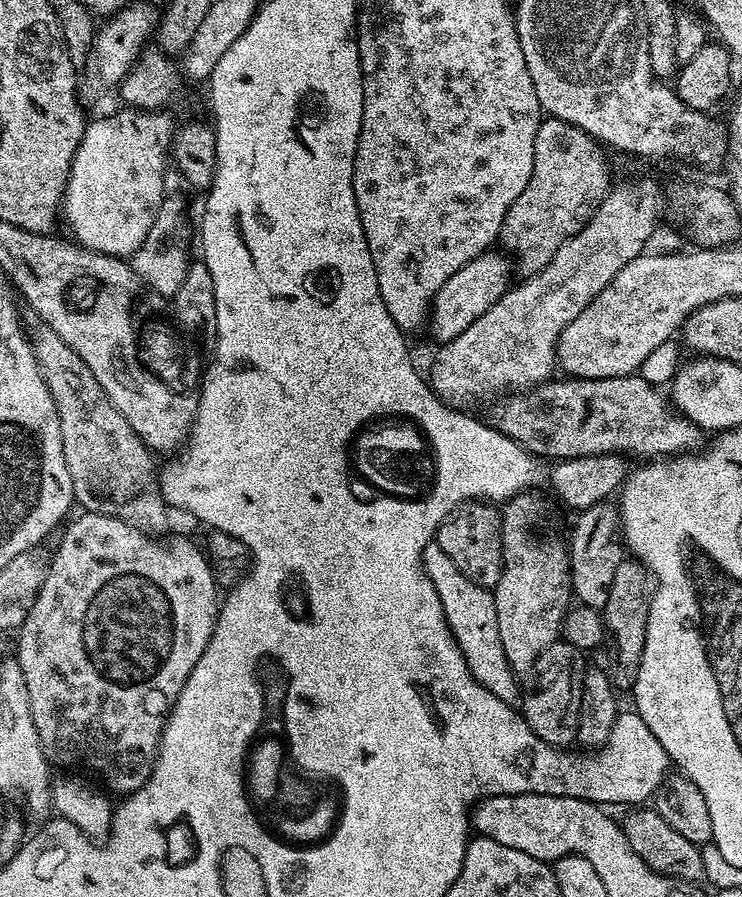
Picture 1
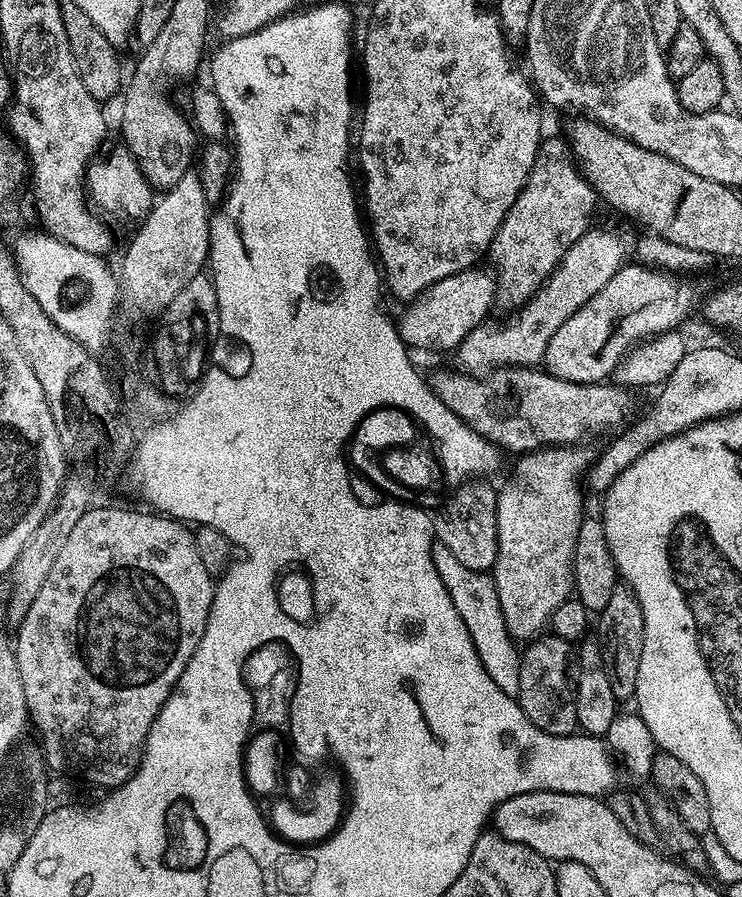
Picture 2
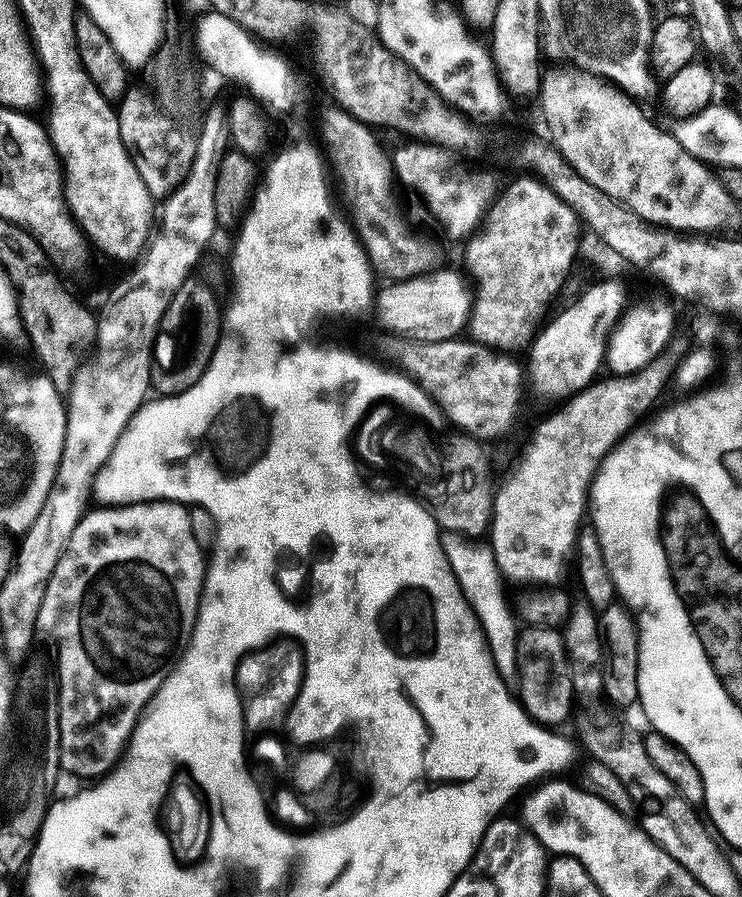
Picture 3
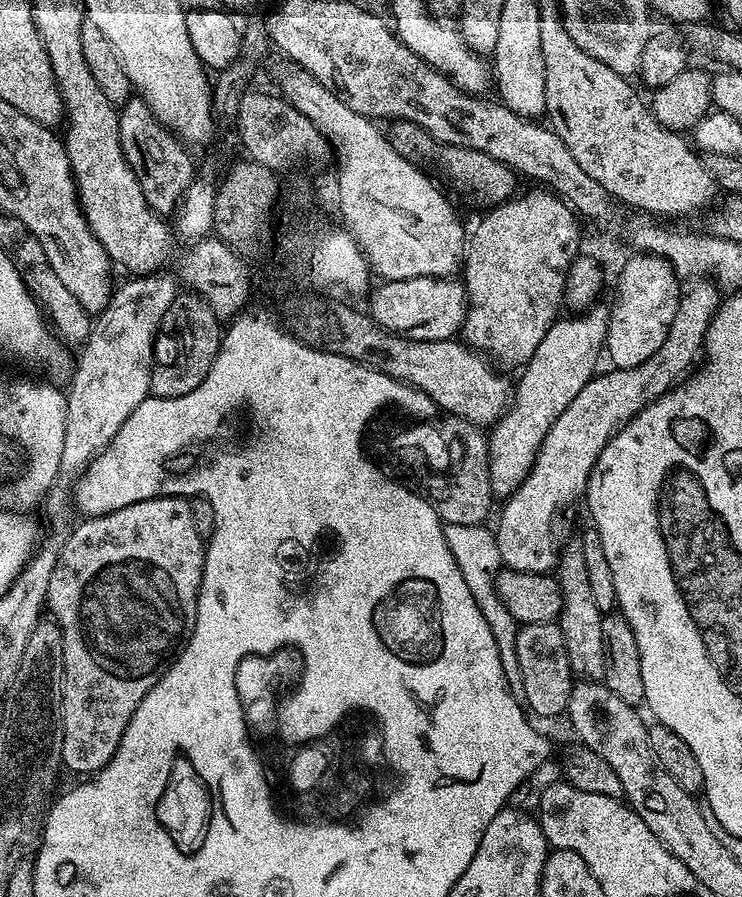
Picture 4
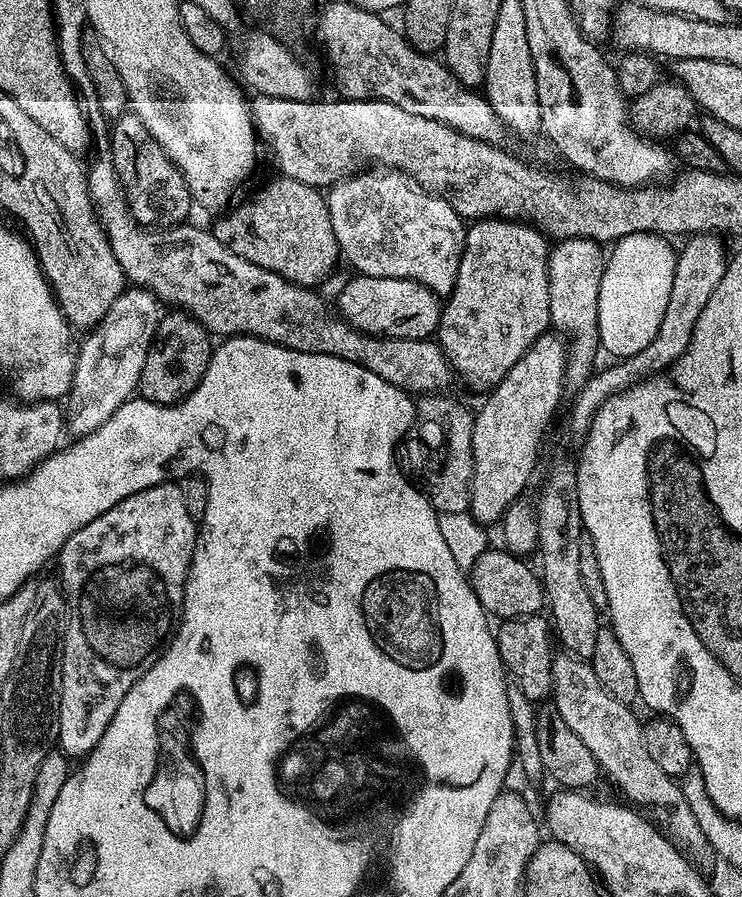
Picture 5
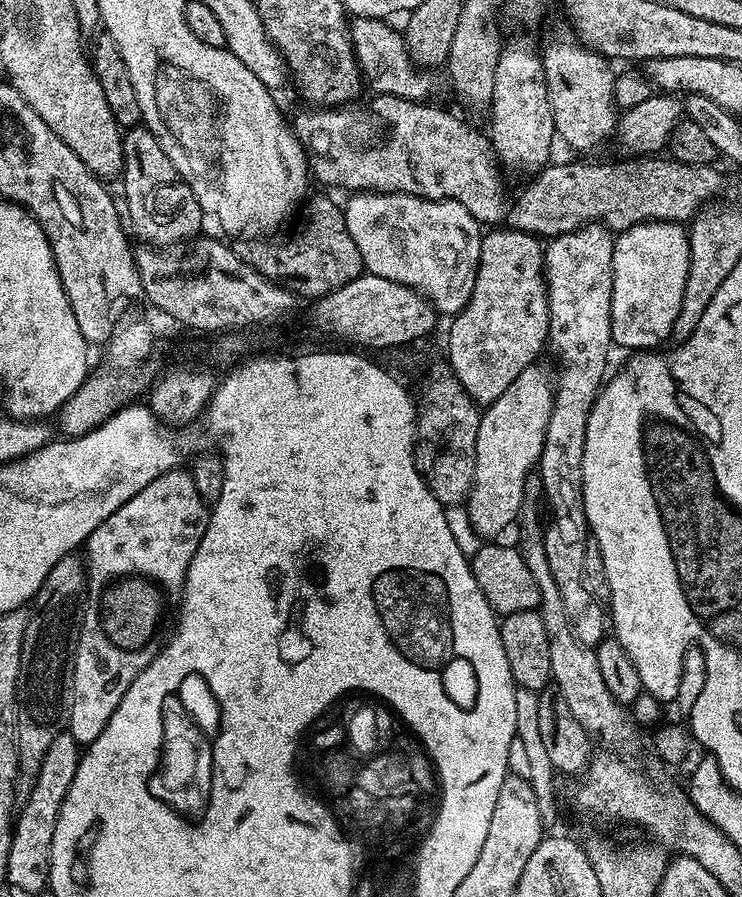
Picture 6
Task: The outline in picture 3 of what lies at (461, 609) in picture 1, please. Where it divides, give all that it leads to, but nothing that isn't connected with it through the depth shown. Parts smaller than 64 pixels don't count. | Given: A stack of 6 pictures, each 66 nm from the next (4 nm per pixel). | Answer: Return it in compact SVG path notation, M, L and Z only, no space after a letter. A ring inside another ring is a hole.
M448 534L443 537L442 551L456 579L456 587L460 589L465 603L476 616L476 621L484 635L484 643L488 647L489 655L492 656L492 665L495 666L505 684L512 686L518 680L516 675L518 627L516 628L516 620L512 617L512 608L508 605L507 598L504 597L506 581L500 575L491 547L484 546L482 548L468 544L471 543L465 542L454 534Z

